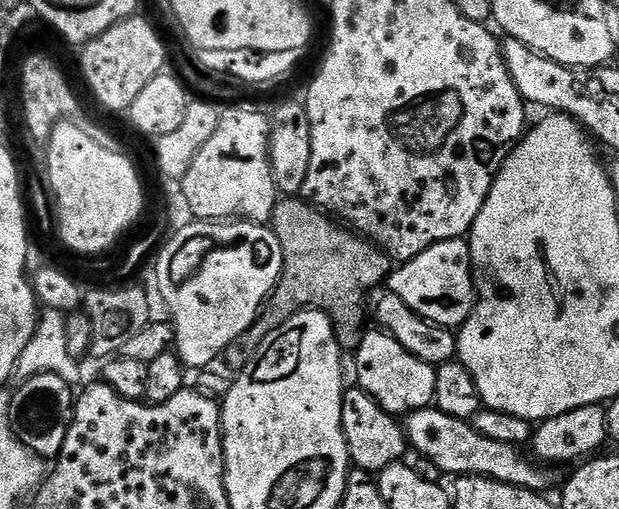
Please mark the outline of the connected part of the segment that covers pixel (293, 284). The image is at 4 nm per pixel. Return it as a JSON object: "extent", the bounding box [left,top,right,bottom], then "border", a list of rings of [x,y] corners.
{"extent":[222,199,394,371],"border":[[[303,199],[277,200],[270,227],[278,235],[278,243],[282,243],[284,266],[260,316],[224,350],[222,361],[233,371],[245,369],[266,335],[282,327],[301,309],[321,309],[332,320],[341,350],[354,351],[366,332],[364,320],[370,317],[372,291],[387,282],[394,268],[392,258]]]}

